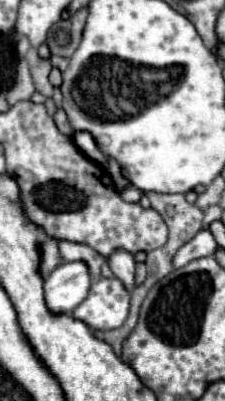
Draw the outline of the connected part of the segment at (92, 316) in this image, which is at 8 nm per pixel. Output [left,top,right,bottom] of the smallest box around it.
[72,278,130,330]

